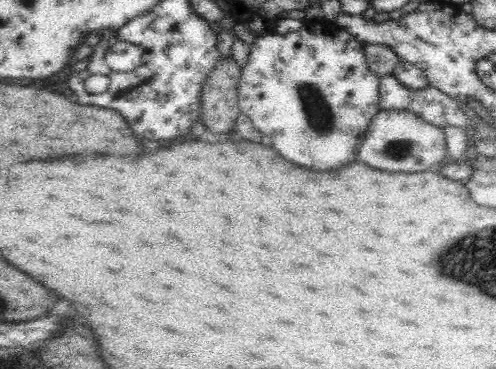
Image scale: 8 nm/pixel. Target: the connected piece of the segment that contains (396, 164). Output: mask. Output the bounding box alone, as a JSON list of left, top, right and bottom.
[358,110,446,173]

